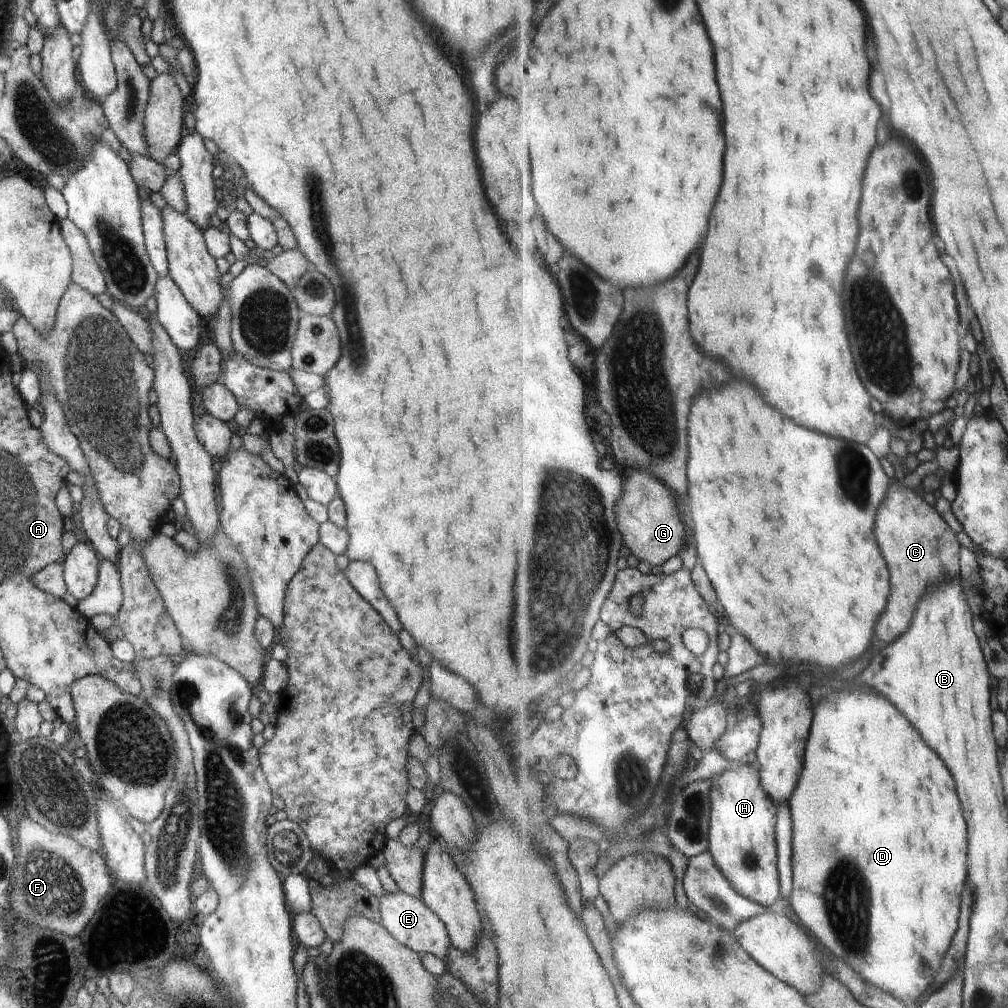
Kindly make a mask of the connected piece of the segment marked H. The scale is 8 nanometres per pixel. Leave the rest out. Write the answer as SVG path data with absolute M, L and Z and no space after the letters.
M737 764L735 768L710 780L712 790L712 820L710 820L710 852L722 873L736 886L744 896L768 906L769 910L781 906L780 872L778 872L778 842L776 842L776 826L778 826L778 804L764 788L763 777L757 764Z

